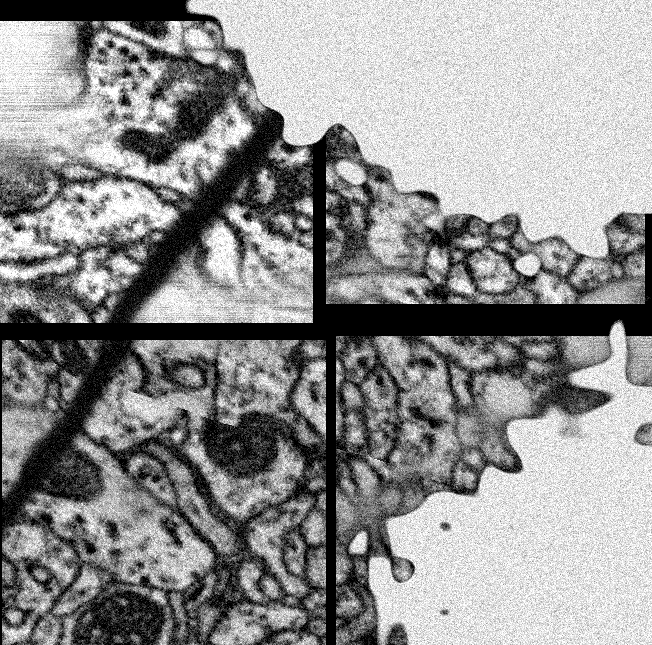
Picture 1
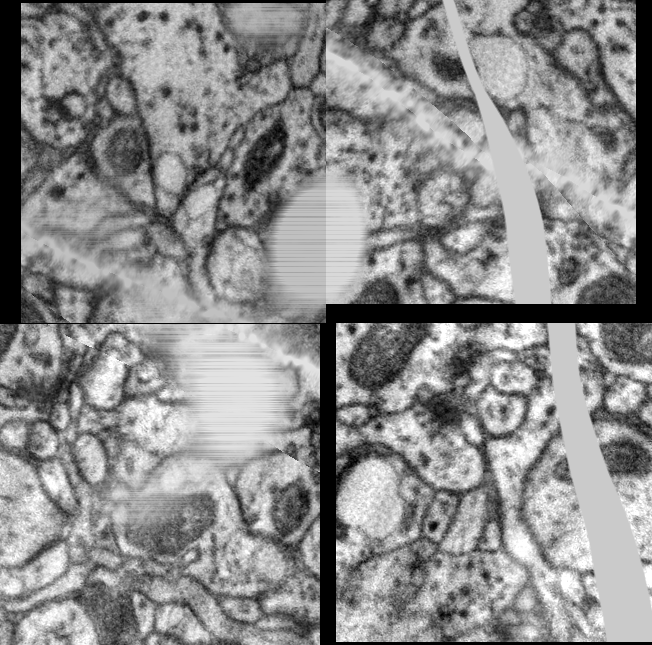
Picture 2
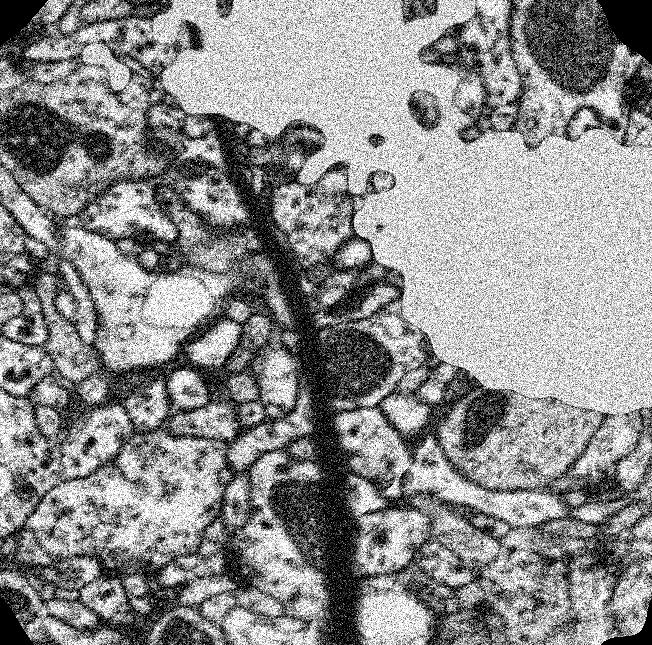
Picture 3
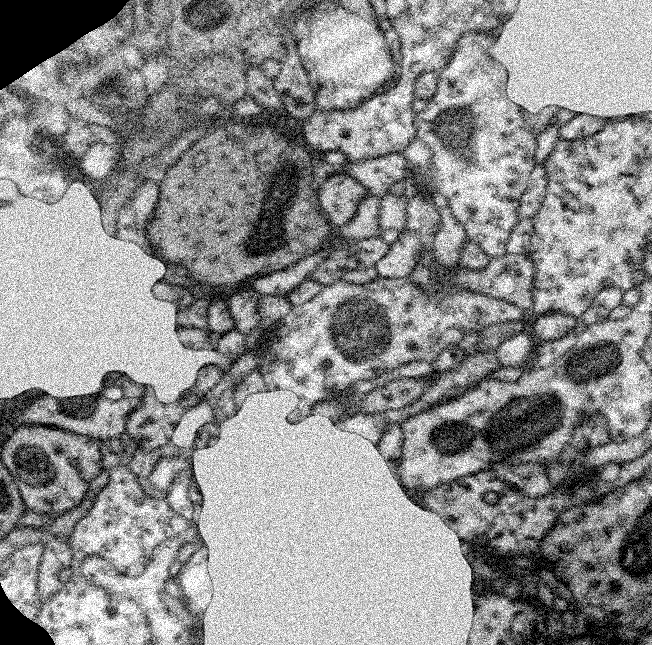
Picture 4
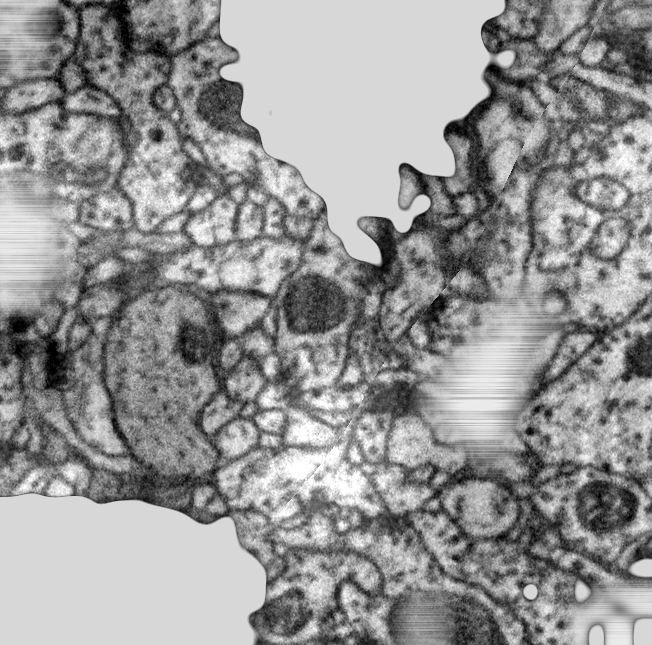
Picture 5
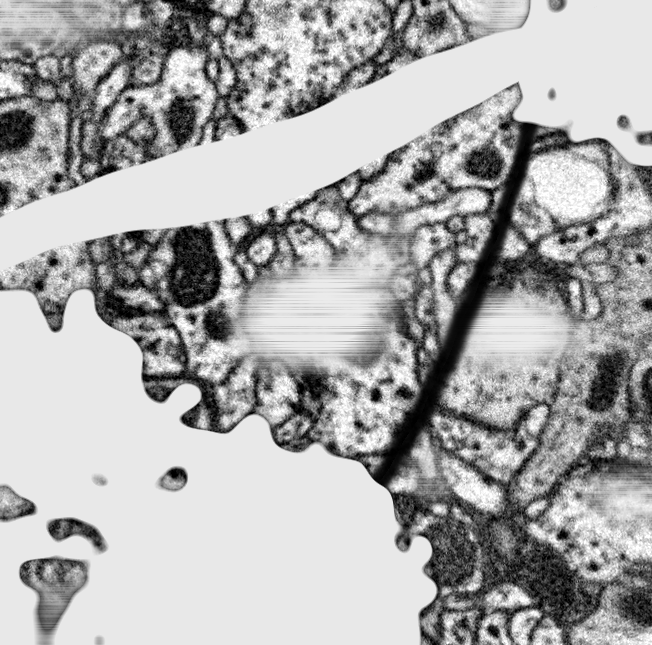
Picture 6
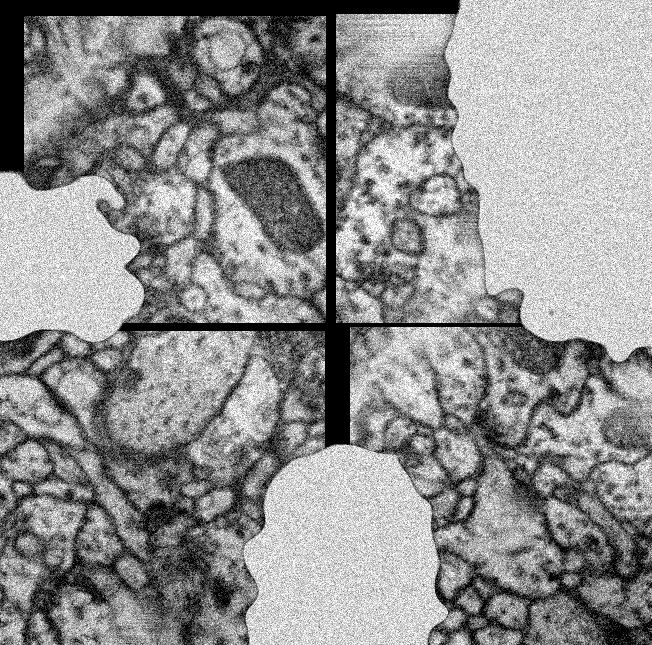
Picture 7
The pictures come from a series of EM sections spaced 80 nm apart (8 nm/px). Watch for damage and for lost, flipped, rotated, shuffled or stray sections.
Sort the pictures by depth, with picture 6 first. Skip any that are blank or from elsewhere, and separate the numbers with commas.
6, 4, 2, 3, 5, 7, 1

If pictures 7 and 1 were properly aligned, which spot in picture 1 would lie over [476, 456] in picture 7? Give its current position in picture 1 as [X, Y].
[357, 615]

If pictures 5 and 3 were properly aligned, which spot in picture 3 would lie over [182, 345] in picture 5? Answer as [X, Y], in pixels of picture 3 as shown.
[499, 416]

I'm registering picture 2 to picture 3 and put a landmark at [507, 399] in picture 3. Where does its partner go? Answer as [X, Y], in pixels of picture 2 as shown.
[651, 473]

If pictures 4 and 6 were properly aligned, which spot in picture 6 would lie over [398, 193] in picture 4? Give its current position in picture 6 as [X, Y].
[460, 241]

